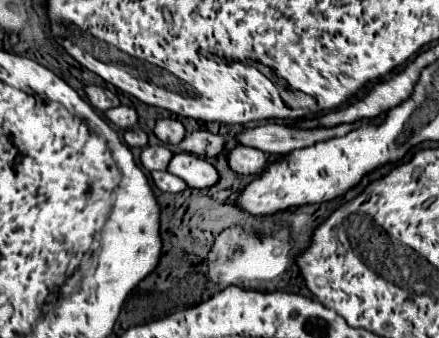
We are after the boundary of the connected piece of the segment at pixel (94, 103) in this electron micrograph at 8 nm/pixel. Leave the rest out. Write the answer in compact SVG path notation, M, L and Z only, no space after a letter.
M92 84L84 86L84 96L90 102L90 106L96 108L98 112L102 112L106 108L114 108L114 106L120 104L118 96L114 92L110 92L110 90L102 88L102 86L92 86Z

